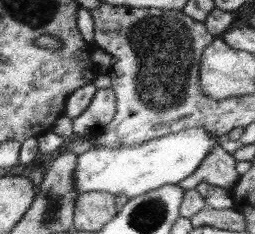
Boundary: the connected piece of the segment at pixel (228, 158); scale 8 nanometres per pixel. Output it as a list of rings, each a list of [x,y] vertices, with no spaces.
[[[215,146],[205,156],[205,160],[199,164],[199,168],[186,179],[183,179],[179,185],[187,190],[194,189],[201,182],[207,182],[207,184],[212,184],[213,186],[233,190],[239,177],[236,160],[233,155],[223,147]]]

